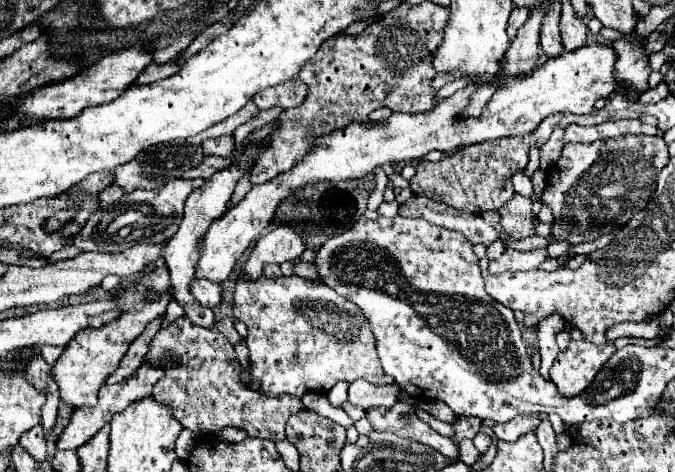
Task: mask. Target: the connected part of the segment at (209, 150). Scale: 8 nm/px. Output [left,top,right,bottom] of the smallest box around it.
[203,136,235,156]

